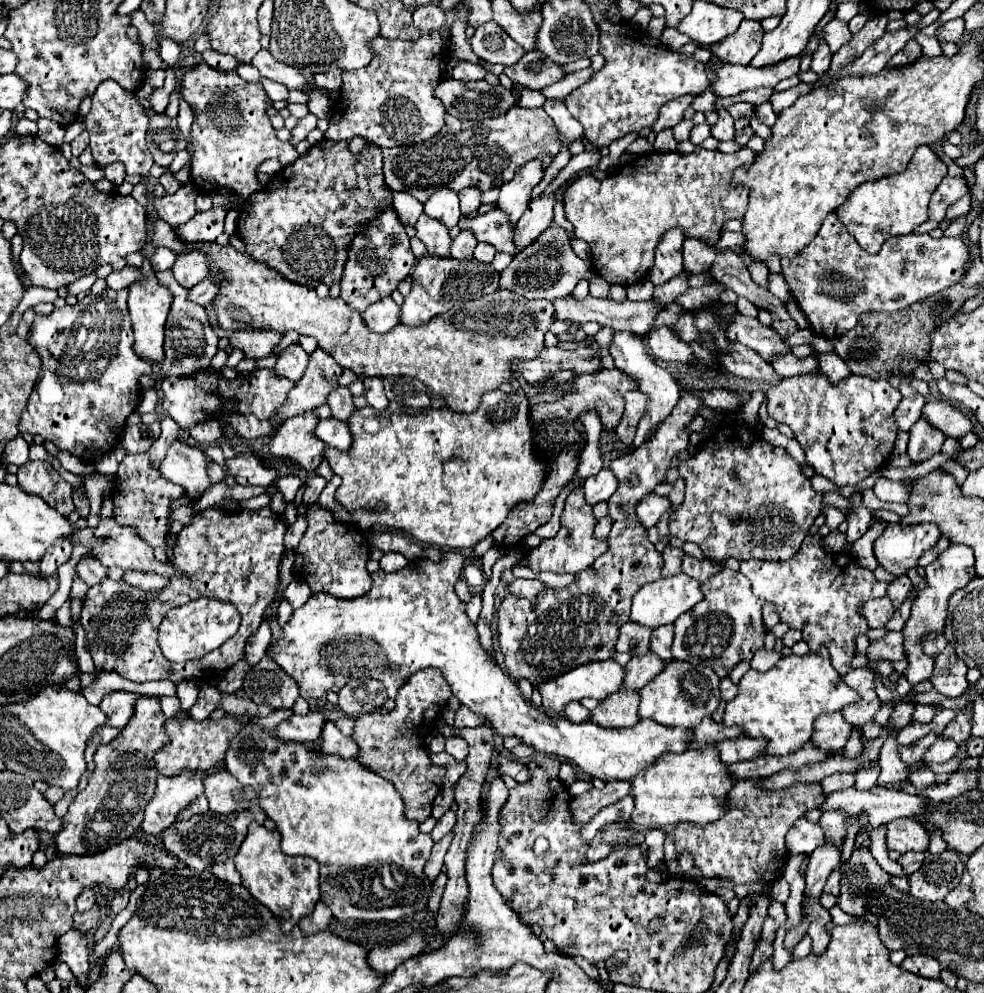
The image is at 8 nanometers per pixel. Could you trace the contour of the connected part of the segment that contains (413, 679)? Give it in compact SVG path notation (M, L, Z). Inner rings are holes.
M436 668L418 670L398 690L396 708L392 712L388 714L370 712L366 716L356 718L354 724L354 740L360 746L358 760L366 768L370 768L378 776L394 784L394 788L404 798L404 814L416 822L424 822L430 816L434 798L444 778L444 768L430 762L428 748L424 746L424 736L428 734L428 722L424 718L424 712L442 710L450 696L452 692L446 680L442 678L440 670Z

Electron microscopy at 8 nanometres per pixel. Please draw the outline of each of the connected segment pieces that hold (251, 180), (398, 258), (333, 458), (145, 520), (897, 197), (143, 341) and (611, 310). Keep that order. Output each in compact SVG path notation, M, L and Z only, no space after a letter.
M200 62L182 76L180 94L194 110L192 180L202 192L210 194L222 186L232 186L232 190L246 200L246 194L260 190L260 184L256 184L256 168L260 162L276 158L282 166L288 166L300 156L294 146L276 138L276 130L266 116L272 100L266 96L262 84L242 80L236 70L224 74Z
M386 208L374 222L368 224L366 232L356 236L350 252L348 262L344 266L344 276L340 280L340 298L354 310L362 312L376 300L382 300L384 296L390 296L398 284L412 274L412 268L416 264L416 258L410 250L410 240L406 236L406 230L398 216L394 214L394 208Z
M494 390L494 392L488 392L482 398L482 404L470 414L458 414L458 412L452 412L448 408L412 410L412 408L406 408L406 406L402 406L398 402L390 402L384 412L378 412L378 410L374 410L370 406L364 406L360 410L356 408L352 412L350 420L346 422L348 428L350 428L350 434L352 434L352 446L346 452L326 448L326 452L322 454L328 460L334 474L338 474L342 478L342 484L336 490L336 502L342 504L352 514L352 520L360 528L376 528L378 526L378 528L402 530L402 532L410 534L414 540L418 540L418 542L436 544L436 546L448 546L450 550L454 550L454 548L470 548L476 542L480 542L482 538L490 536L506 520L506 516L508 516L508 512L510 512L510 508L514 504L518 504L522 500L530 500L532 496L538 494L538 490L542 486L542 480L546 476L546 466L532 450L532 424L528 420L528 406L530 406L530 402L522 392L504 394L500 390Z
M166 416L162 418L162 434L160 438L152 444L152 448L148 452L142 454L126 454L126 458L122 460L116 478L114 478L114 490L112 490L112 502L114 502L114 518L118 520L118 524L124 526L136 526L140 536L154 546L154 556L156 560L168 560L166 558L166 532L170 530L168 524L168 512L170 512L170 504L176 498L186 496L184 488L178 484L172 484L168 480L162 478L158 466L162 462L162 458L166 456L168 448L172 446L174 440L178 440L178 424Z
M920 146L904 172L858 186L852 196L836 210L836 216L866 252L878 254L884 240L890 236L906 236L918 224L928 220L930 196L944 176L946 164L930 146Z
M146 258L144 266L142 266L142 280L134 282L130 286L130 296L128 296L128 308L130 308L130 316L132 316L132 328L134 328L134 336L136 336L136 352L150 360L152 364L160 364L164 360L164 324L170 312L170 304L172 304L172 296L170 290L164 288L162 284L158 284L158 278Z
M566 296L566 300L554 300L554 318L558 320L568 320L568 322L598 322L600 326L610 326L612 330L630 330L638 336L646 336L654 324L656 314L660 312L654 302L632 302L632 300L624 300L624 302L614 302L612 298L606 300L598 300L592 296L586 296L584 300L576 300L574 296Z

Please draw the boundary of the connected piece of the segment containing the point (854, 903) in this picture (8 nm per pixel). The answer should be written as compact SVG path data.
M866 848L854 850L852 858L846 864L840 864L840 870L844 876L842 876L838 906L846 914L864 916L868 894L890 882L890 874L886 874L878 866L878 862L872 858L872 854Z

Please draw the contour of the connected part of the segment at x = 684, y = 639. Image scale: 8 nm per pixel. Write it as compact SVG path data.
M724 568L720 574L702 584L702 602L698 602L686 616L680 616L674 622L674 644L672 654L676 660L690 664L706 664L720 678L728 676L730 670L746 660L750 662L754 652L764 648L764 622L762 606L764 600L752 594L750 580L740 572Z

